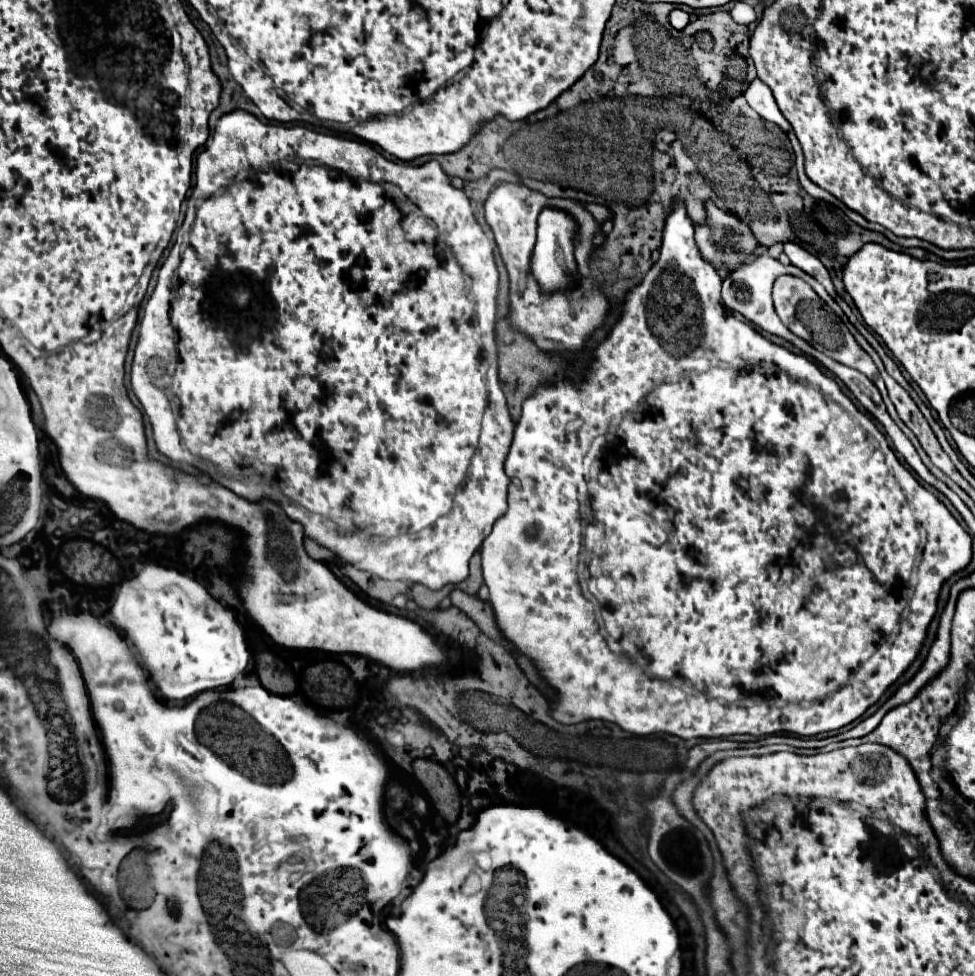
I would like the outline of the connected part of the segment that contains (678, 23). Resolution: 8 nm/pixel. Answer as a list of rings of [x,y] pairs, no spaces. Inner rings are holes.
[[[674,8],[672,10],[670,24],[672,24],[674,30],[684,30],[688,26],[688,22],[690,22],[690,18],[688,18],[688,14],[684,10],[680,10],[680,8]]]

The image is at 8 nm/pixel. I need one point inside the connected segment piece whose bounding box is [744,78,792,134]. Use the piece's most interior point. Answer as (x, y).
(758, 95)

